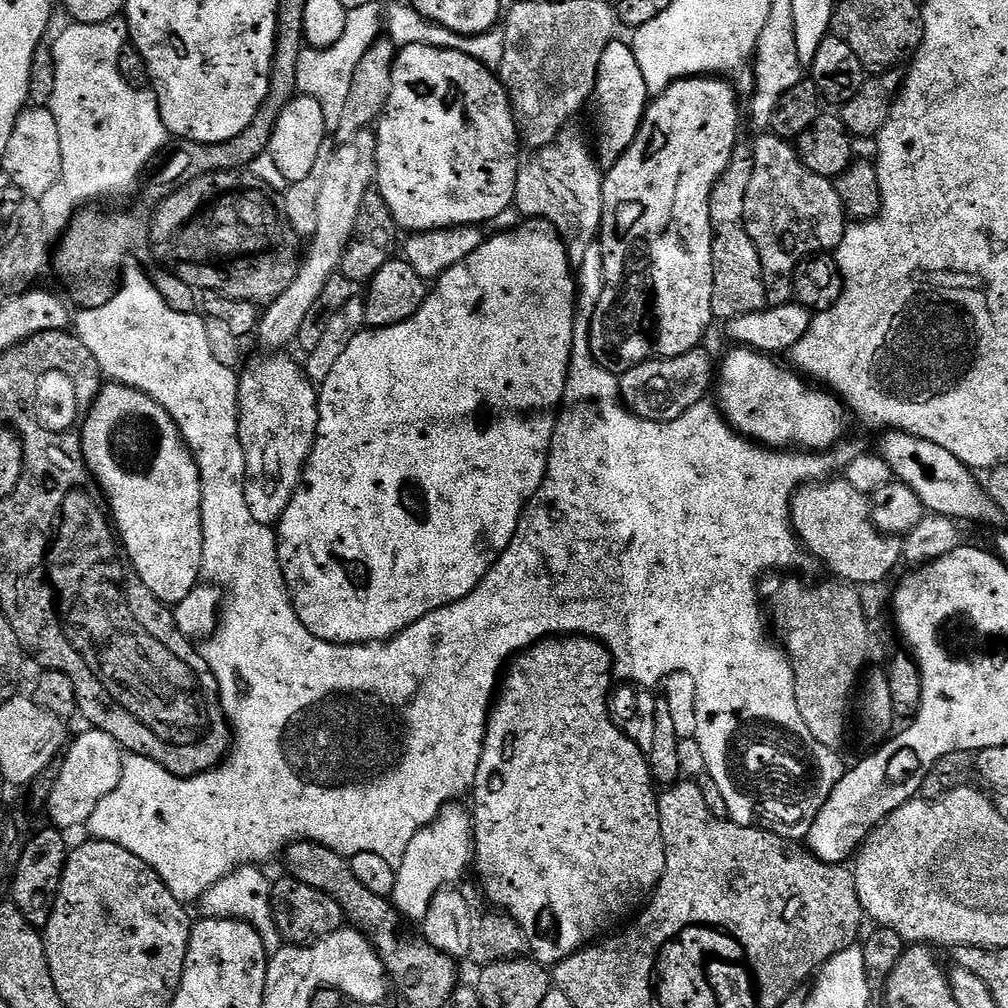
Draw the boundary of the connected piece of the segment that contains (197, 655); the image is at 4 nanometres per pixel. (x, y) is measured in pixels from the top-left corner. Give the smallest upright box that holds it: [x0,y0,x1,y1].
[128,585,233,776]

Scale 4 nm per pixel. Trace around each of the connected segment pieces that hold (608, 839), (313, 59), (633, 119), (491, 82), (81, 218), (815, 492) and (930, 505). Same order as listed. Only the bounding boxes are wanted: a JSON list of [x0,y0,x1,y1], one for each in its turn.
[[470,634,666,966],[297,2,381,117],[590,39,650,170],[374,44,522,233],[50,210,146,310],[792,478,904,586],[878,430,1002,524]]

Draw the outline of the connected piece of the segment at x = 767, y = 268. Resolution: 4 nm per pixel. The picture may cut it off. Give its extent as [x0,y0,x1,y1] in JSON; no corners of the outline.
[744,134,846,290]

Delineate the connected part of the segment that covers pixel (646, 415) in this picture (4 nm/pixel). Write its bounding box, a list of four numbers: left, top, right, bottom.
[619,347,714,420]

